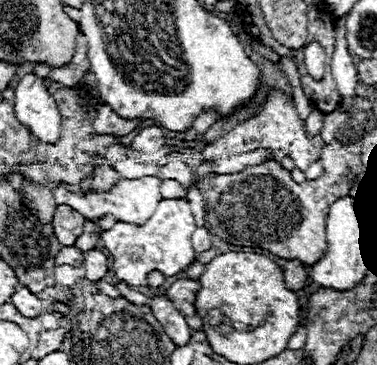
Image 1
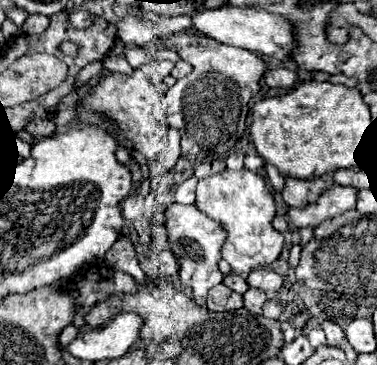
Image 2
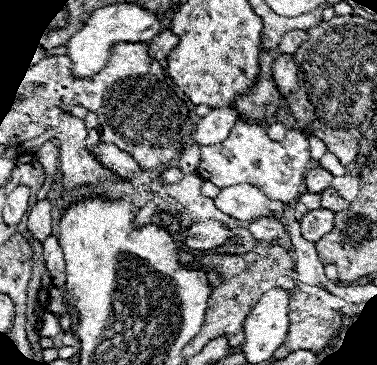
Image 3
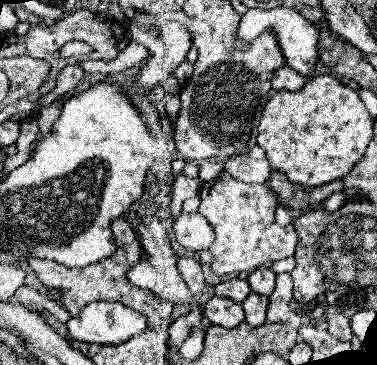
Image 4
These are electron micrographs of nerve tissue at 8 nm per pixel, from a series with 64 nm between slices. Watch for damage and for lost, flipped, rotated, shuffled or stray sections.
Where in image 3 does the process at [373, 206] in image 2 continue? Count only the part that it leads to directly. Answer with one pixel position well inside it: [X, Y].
[289, 43]

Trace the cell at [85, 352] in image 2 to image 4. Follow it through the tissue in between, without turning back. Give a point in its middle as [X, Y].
[102, 323]

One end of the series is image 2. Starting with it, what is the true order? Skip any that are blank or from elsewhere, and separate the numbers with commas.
2, 1, 3, 4

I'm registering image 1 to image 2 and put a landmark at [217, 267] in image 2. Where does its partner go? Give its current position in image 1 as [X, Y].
[104, 221]

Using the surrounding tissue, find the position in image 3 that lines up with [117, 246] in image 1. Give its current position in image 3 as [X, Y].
[290, 179]

